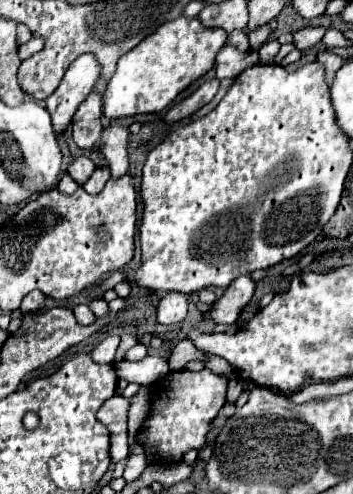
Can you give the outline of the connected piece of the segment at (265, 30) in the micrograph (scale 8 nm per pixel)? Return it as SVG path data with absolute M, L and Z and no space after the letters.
M265 24L262 25L255 30L251 31L248 35L249 41L251 41L251 47L255 47L255 49L260 49L261 46L267 42L267 39L271 35L271 25Z

